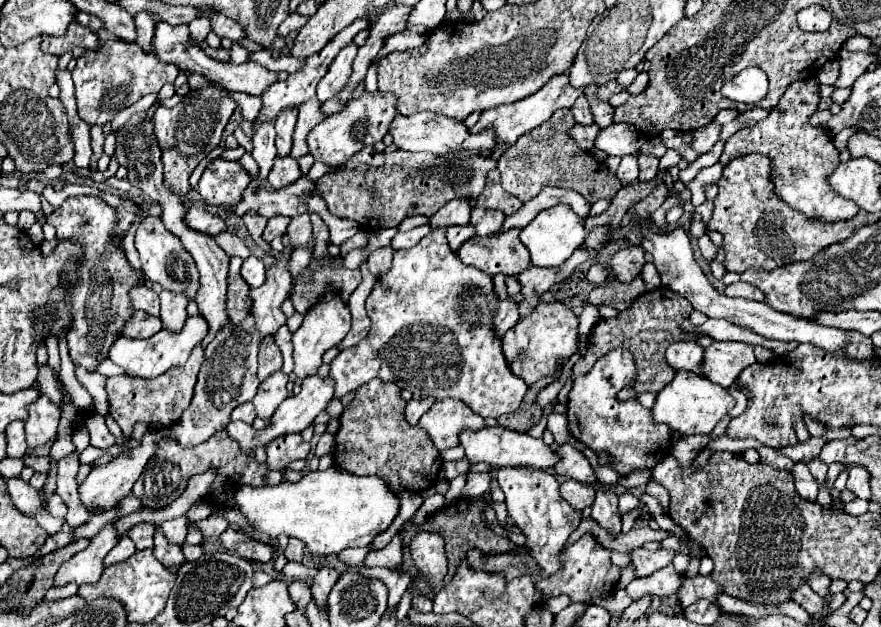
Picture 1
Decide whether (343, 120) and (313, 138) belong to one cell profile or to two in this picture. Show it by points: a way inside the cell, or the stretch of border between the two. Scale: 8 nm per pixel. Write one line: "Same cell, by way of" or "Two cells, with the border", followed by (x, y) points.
Same cell, by way of (326, 126)

